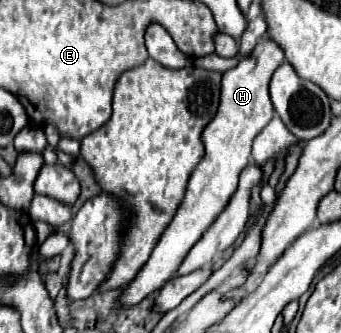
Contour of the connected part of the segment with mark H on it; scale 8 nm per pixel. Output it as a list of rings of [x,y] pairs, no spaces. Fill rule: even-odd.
[[[265,38],[251,50],[249,56],[239,58],[239,64],[235,68],[223,74],[219,110],[203,130],[205,156],[201,158],[201,166],[195,168],[187,186],[187,194],[181,202],[181,208],[177,210],[169,228],[163,232],[161,240],[157,242],[157,248],[153,248],[149,262],[145,264],[145,268],[141,268],[137,278],[133,278],[129,288],[121,294],[123,306],[133,306],[141,302],[145,296],[157,292],[177,272],[189,248],[219,216],[219,212],[229,202],[229,196],[233,196],[241,170],[251,162],[251,144],[255,136],[271,122],[275,114],[275,108],[269,98],[269,80],[283,62],[285,54],[281,46],[275,40]]]

